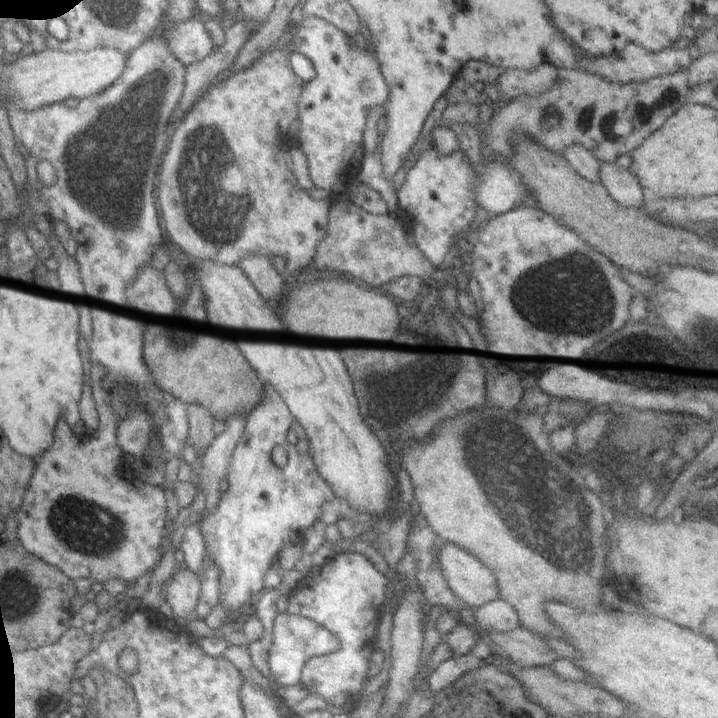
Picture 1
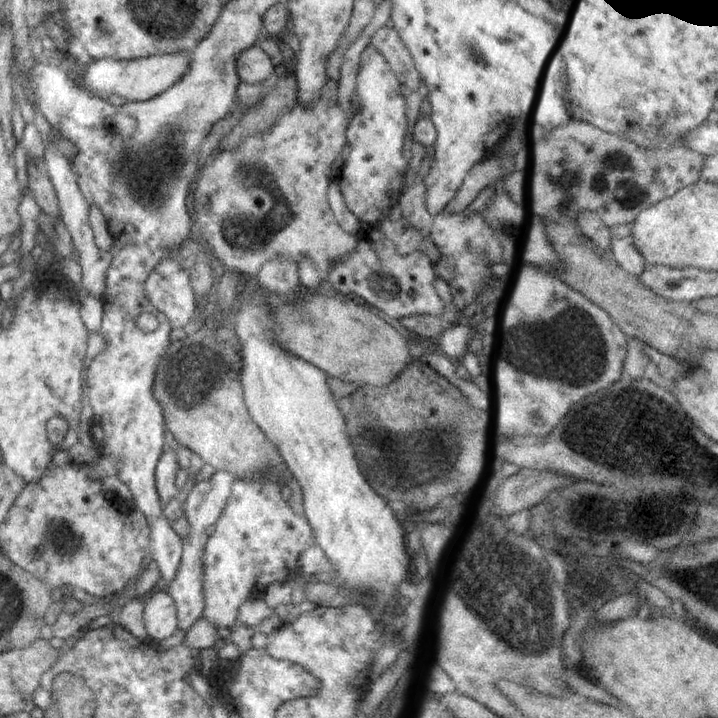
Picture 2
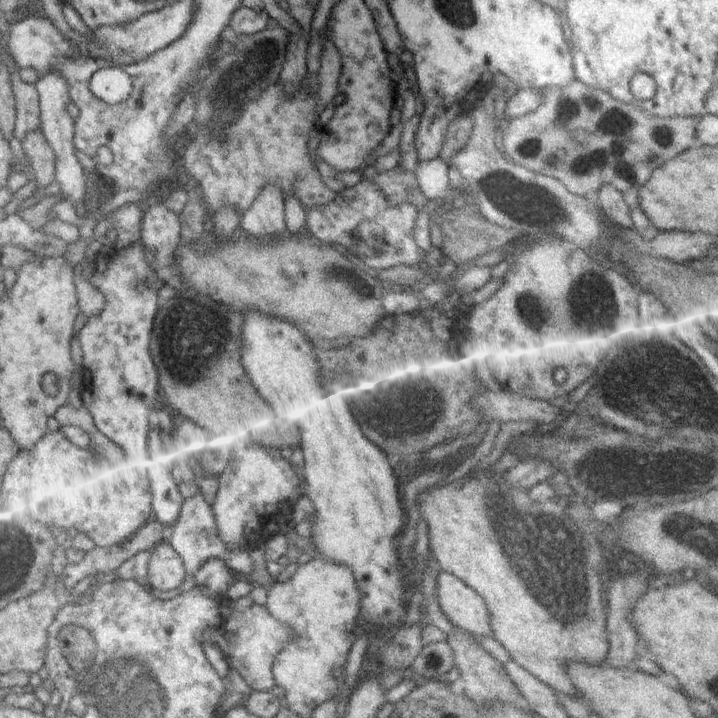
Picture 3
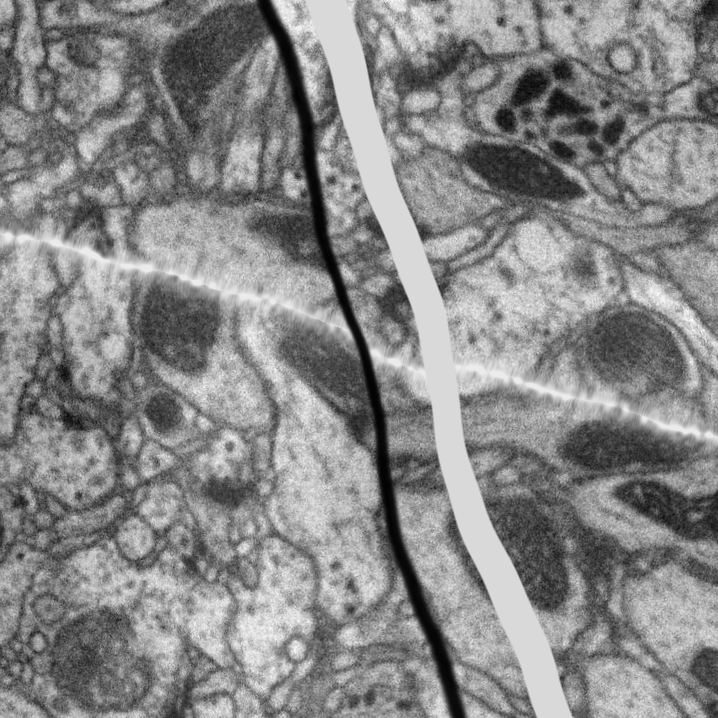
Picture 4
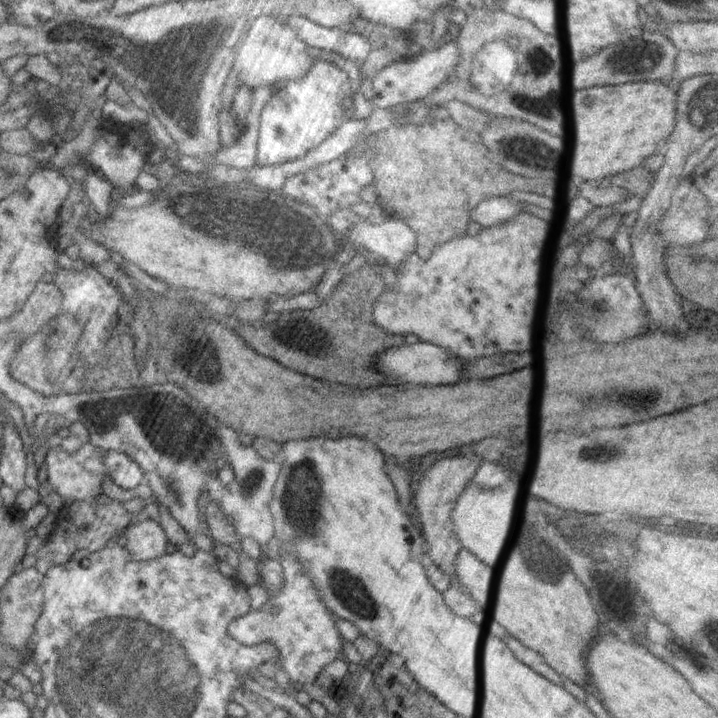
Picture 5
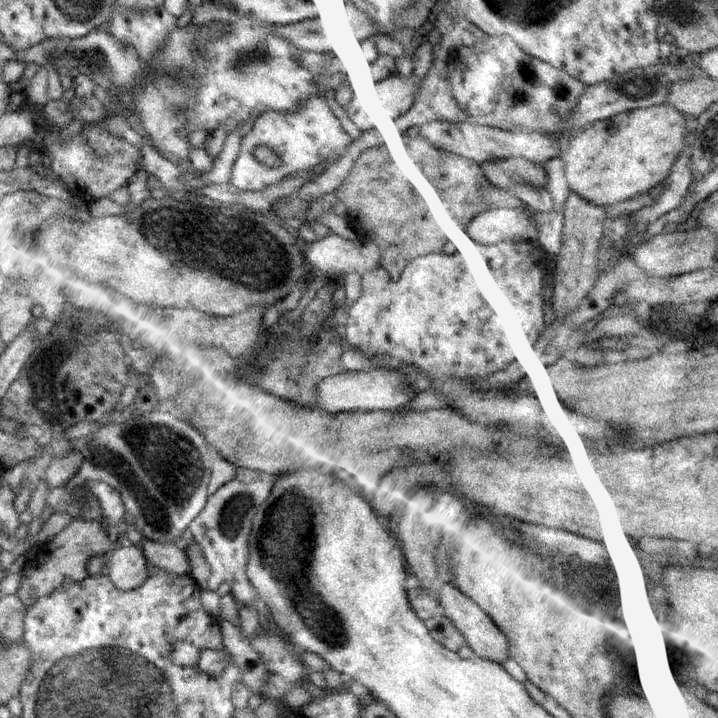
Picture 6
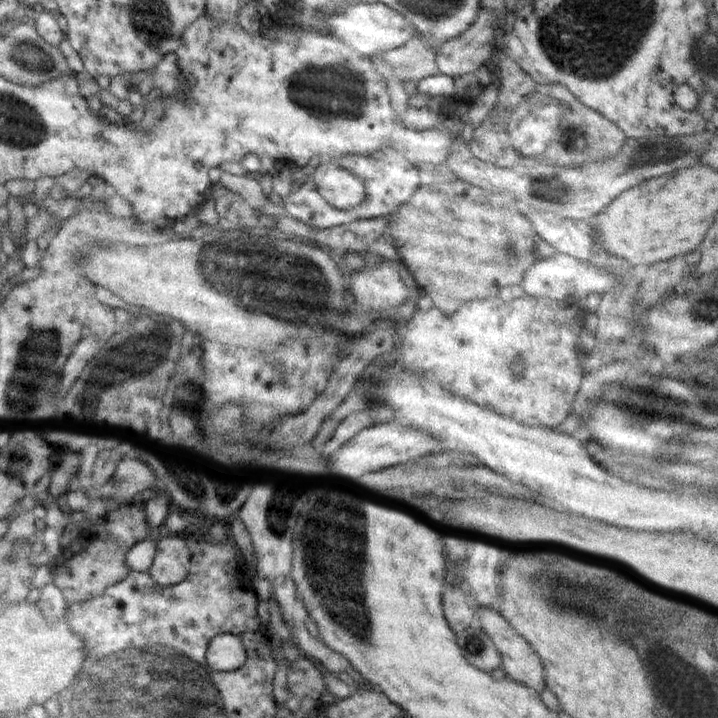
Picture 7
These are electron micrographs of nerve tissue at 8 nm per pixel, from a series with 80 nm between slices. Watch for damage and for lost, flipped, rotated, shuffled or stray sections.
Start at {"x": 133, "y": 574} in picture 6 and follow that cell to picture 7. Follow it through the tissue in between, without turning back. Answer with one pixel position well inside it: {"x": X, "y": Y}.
{"x": 170, "y": 566}

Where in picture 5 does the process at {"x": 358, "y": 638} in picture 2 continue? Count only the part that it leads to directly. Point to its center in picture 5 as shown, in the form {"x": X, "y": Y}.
{"x": 297, "y": 622}

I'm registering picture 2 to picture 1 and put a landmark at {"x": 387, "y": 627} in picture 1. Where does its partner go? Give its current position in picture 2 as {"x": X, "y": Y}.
{"x": 381, "y": 683}

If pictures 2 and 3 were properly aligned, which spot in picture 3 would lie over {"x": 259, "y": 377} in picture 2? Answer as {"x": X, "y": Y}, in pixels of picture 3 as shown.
{"x": 250, "y": 336}

